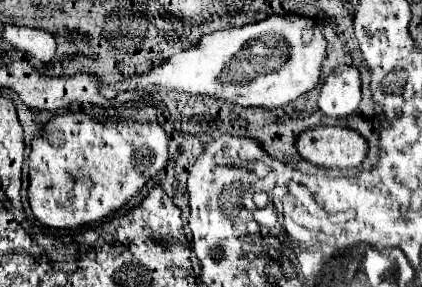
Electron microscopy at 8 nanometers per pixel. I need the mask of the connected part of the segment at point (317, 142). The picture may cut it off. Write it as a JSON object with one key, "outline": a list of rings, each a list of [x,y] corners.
{"outline":[[[320,126],[308,128],[296,138],[298,154],[324,168],[354,168],[366,158],[366,140],[350,128]]]}

